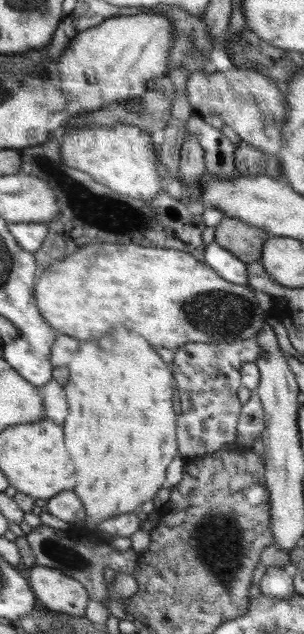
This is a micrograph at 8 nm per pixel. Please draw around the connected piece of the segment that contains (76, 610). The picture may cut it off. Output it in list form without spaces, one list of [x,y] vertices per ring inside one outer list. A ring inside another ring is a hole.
[[[36,565],[26,571],[34,595],[49,611],[84,616],[91,600],[84,586],[61,571]]]

